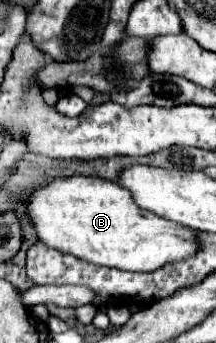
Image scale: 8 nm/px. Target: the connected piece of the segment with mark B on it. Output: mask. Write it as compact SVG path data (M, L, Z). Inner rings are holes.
M75 175L69 179L55 179L49 185L37 189L29 201L29 215L35 223L41 243L59 249L61 253L71 253L79 259L85 259L95 265L115 267L123 271L157 271L169 263L177 263L181 259L189 259L197 253L199 243L193 229L157 217L155 213L141 209L131 193L123 189L119 183L101 179L101 177L83 177Z

